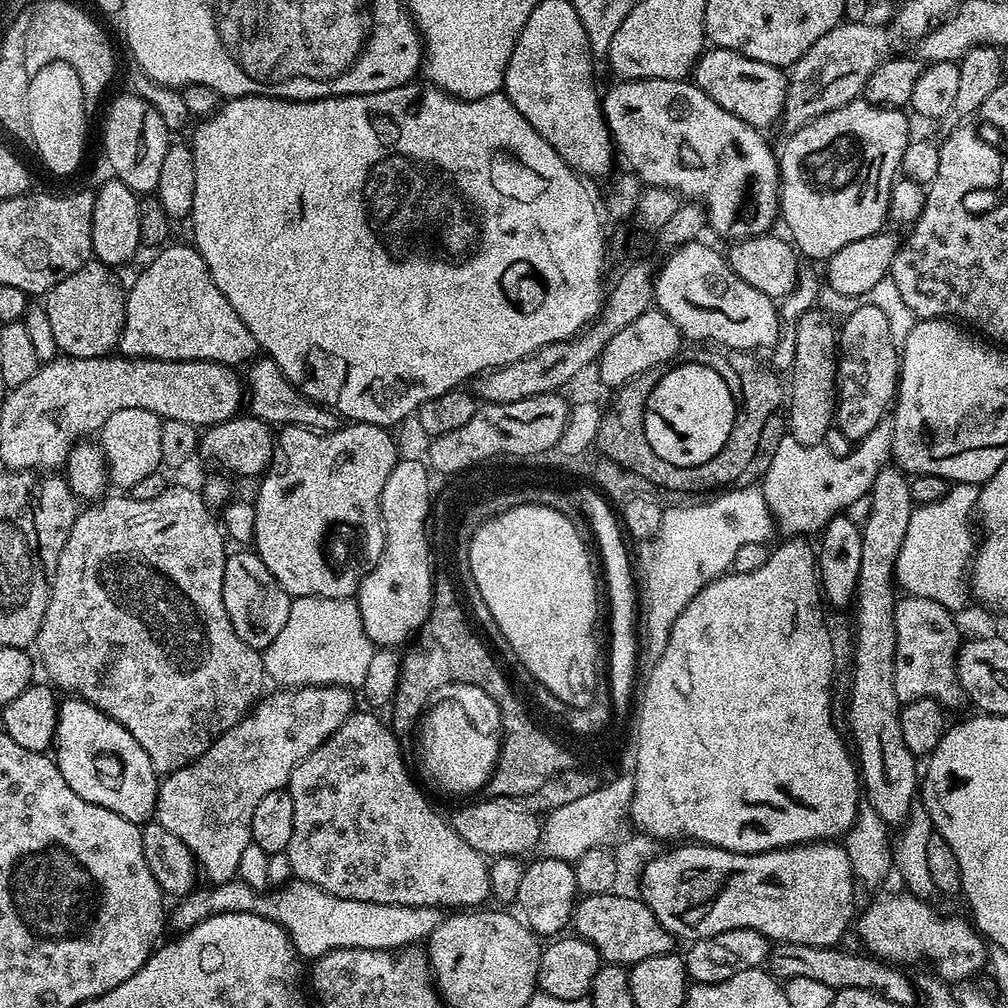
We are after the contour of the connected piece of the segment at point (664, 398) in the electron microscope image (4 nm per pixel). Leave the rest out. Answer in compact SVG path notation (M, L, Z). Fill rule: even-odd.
M699 362L679 364L657 379L646 402L646 442L650 442L650 450L658 458L666 458L674 466L699 468L726 446L736 422L738 400L710 366Z

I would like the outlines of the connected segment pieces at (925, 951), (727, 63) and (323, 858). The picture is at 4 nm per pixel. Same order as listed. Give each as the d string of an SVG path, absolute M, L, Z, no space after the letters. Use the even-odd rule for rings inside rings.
M907 890L899 891L870 901L864 913L861 911L855 917L854 930L856 928L869 953L900 966L909 966L915 960L929 960L936 975L945 982L968 980L983 964L985 967L990 956L986 941L965 917L964 921L960 916L939 916L929 901L920 900Z
M709 47L701 52L694 69L694 83L701 88L722 110L733 112L742 122L761 130L768 130L772 123L784 115L786 90L789 77L785 69L775 68L766 62L738 55L734 50Z
M353 711L352 715L346 718L346 722L342 722L342 726L338 726L338 730L334 730L334 734L330 734L330 738L322 742L322 746L318 746L305 760L298 762L298 766L290 774L286 791L294 802L294 834L290 834L287 851L289 865L292 868L291 875L297 880L310 882L343 900L397 904L398 906L430 906L431 908L440 908L445 906L444 904L460 904L456 906L463 906L468 910L483 905L480 903L492 896L488 877L489 861L481 856L478 850L474 850L470 842L463 840L445 817L443 820L432 809L431 802L420 793L419 786L412 781L412 776L408 773L407 766L404 765L404 756L400 753L401 741L396 733L385 721L383 724L378 717L371 716L371 714L376 714L368 712Z

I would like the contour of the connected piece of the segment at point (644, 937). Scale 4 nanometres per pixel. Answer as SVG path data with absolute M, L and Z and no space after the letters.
M610 891L606 894L584 896L577 903L574 913L575 935L592 941L600 952L601 961L631 966L675 949L677 938L659 924L643 900L635 895L616 895L615 891Z

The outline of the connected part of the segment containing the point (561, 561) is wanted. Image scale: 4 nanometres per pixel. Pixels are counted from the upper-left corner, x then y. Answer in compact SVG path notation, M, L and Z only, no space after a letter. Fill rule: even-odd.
M541 504L508 506L486 520L473 534L466 555L466 571L476 583L482 608L492 615L497 630L504 635L505 642L512 647L513 654L520 659L521 666L533 676L536 684L568 686L564 684L576 682L579 678L581 681L598 660L596 576L592 573L592 560L588 557L589 545L569 516Z

